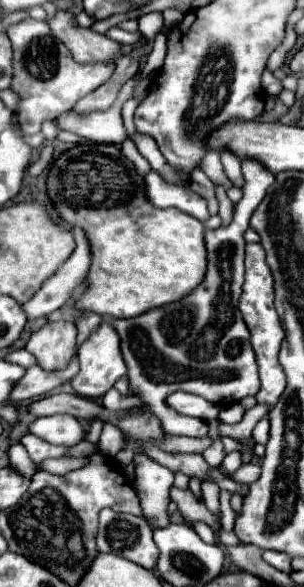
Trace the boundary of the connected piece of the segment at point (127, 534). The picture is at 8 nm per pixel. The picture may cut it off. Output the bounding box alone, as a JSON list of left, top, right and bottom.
[96,508,158,568]

